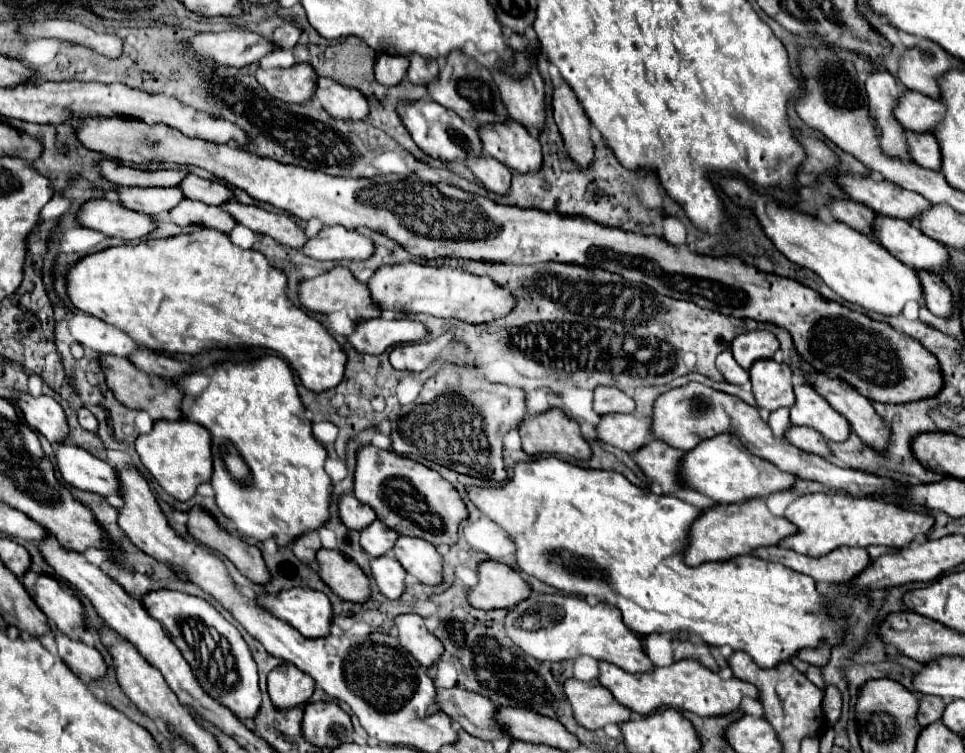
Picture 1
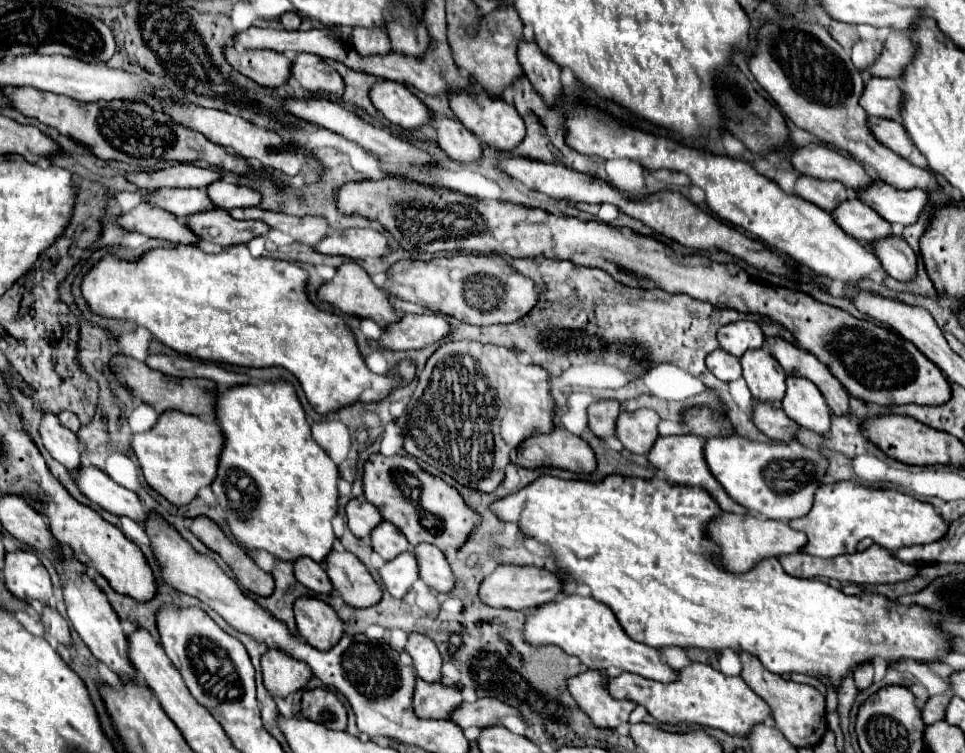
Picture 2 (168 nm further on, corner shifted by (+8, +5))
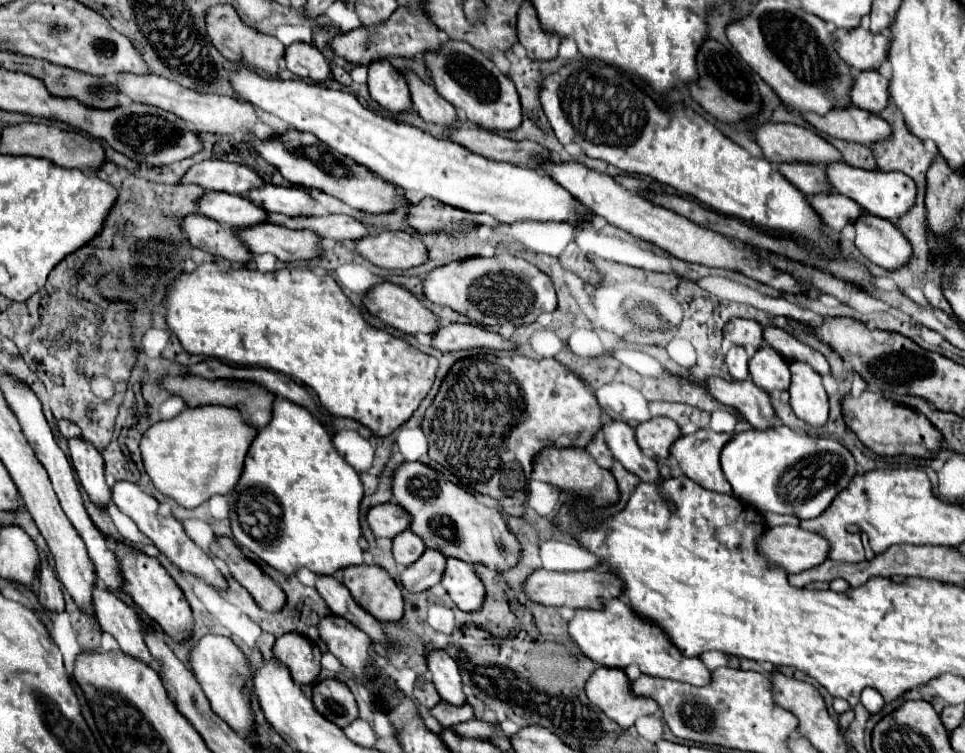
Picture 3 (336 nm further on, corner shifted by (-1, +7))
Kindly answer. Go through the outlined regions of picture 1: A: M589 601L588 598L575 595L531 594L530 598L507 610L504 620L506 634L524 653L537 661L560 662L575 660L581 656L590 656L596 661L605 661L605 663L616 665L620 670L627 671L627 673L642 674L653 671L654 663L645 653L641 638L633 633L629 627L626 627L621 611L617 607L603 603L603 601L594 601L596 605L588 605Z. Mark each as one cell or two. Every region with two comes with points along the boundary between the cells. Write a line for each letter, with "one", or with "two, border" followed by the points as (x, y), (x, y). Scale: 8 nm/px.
A: one

